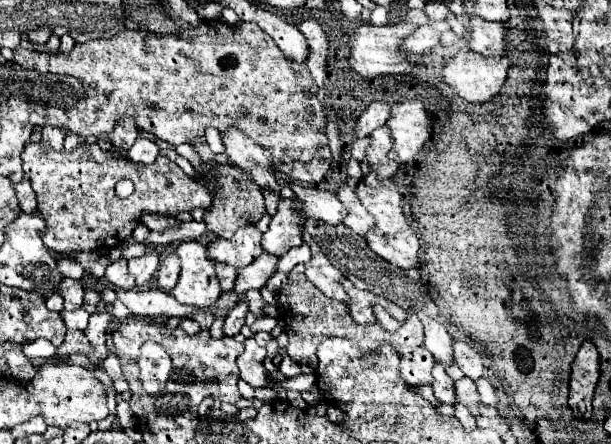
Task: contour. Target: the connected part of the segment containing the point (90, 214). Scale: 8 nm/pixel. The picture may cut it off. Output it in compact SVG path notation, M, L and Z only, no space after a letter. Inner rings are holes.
M28 142L22 152L22 162L24 174L38 198L38 212L46 222L46 230L40 238L48 250L56 252L112 248L132 236L142 212L190 212L196 206L210 206L212 200L206 186L194 182L164 156L158 156L154 164L140 164L130 158L114 160L108 152L100 150L98 144L80 144L72 152L54 152L46 142ZM122 178L132 180L136 186L134 194L124 200L114 192L116 182Z

